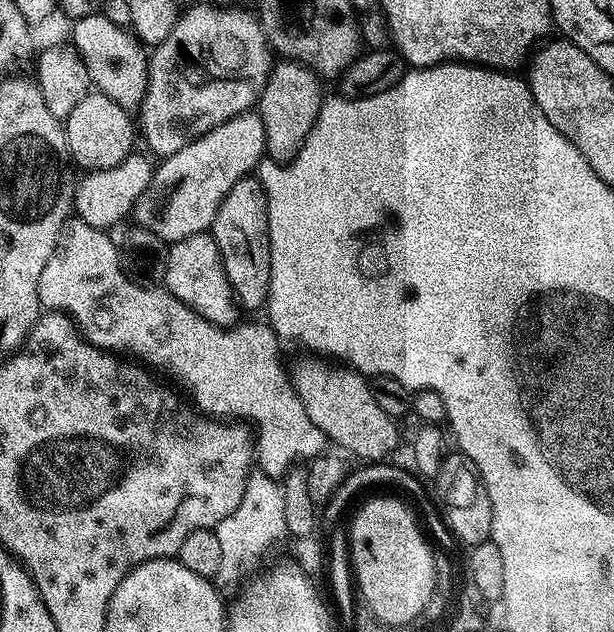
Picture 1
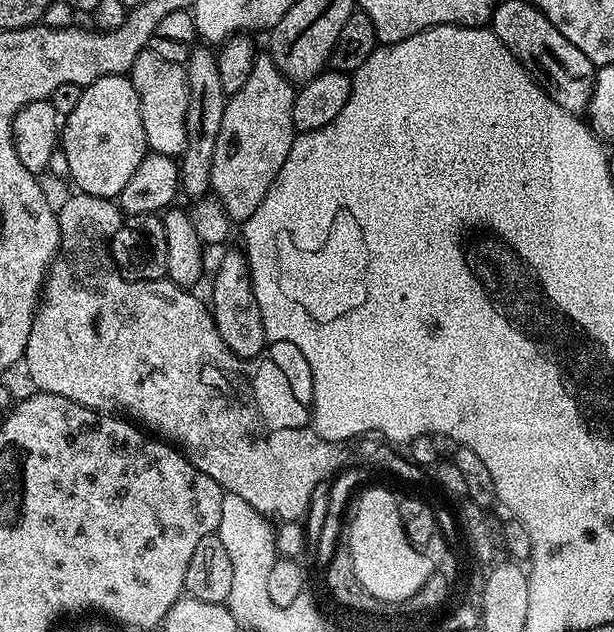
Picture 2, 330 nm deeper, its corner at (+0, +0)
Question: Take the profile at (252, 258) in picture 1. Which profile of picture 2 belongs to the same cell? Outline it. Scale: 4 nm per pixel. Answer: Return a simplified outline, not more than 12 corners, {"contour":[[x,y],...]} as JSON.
{"contour":[[243,251],[216,268],[210,307],[232,352],[257,359],[262,310]]}

